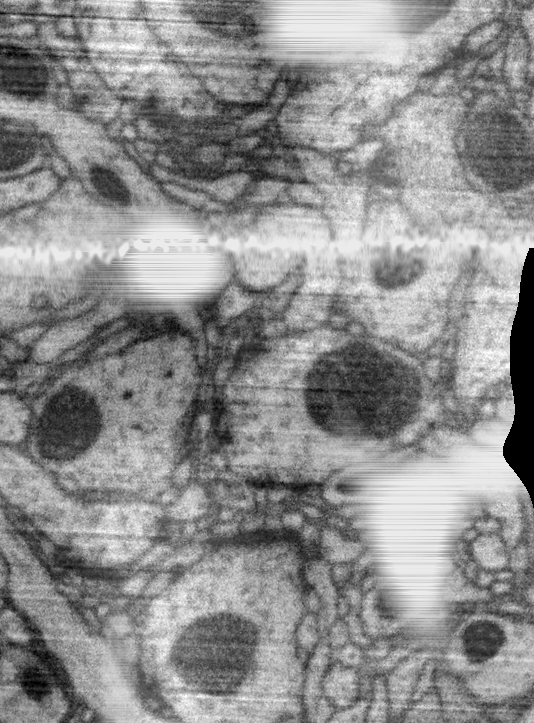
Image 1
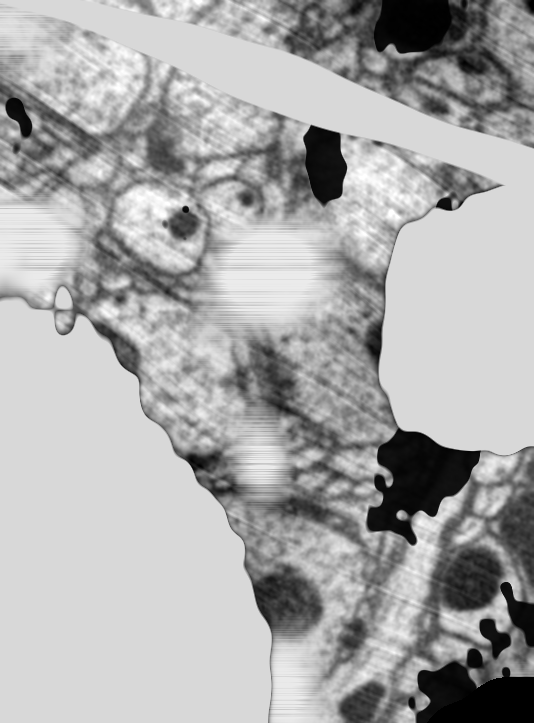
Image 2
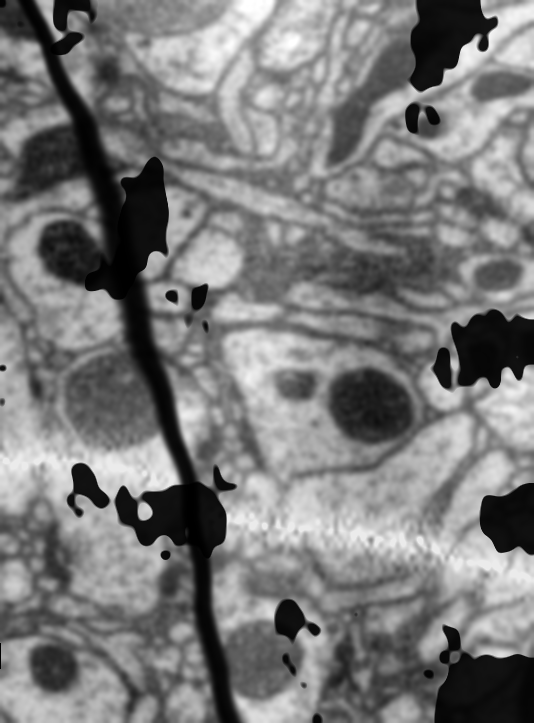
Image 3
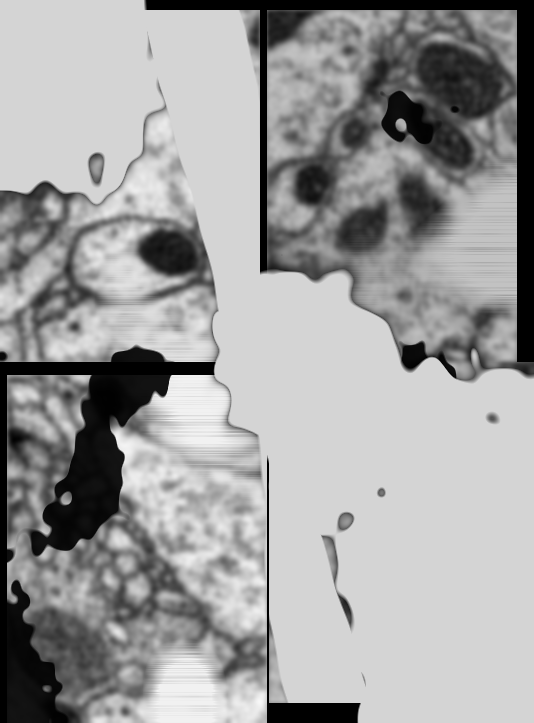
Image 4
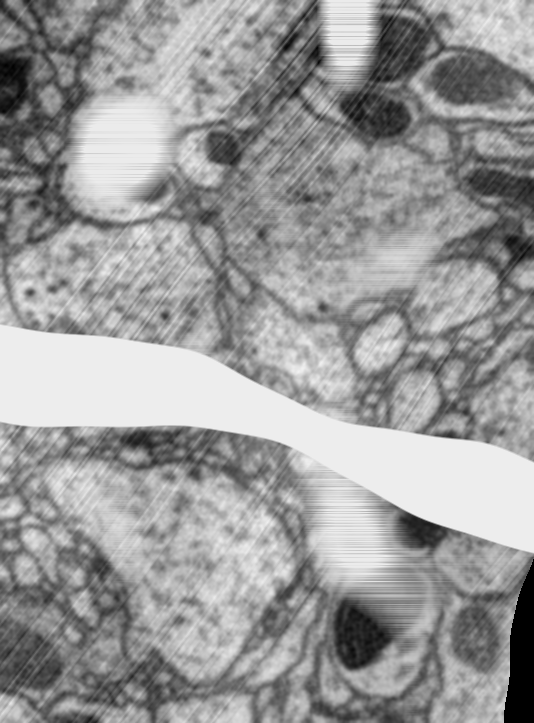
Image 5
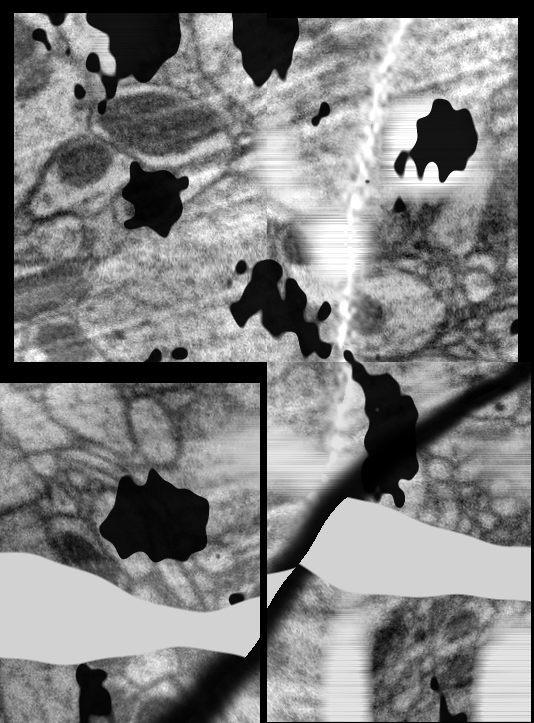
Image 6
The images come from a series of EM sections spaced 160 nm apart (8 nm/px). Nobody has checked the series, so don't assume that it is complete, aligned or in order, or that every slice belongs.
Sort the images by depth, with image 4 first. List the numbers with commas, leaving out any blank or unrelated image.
4, 5, 6, 2, 1, 3

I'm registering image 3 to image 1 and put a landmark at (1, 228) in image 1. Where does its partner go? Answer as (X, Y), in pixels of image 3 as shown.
(445, 191)

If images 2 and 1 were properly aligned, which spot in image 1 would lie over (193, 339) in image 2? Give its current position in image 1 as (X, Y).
(257, 370)

